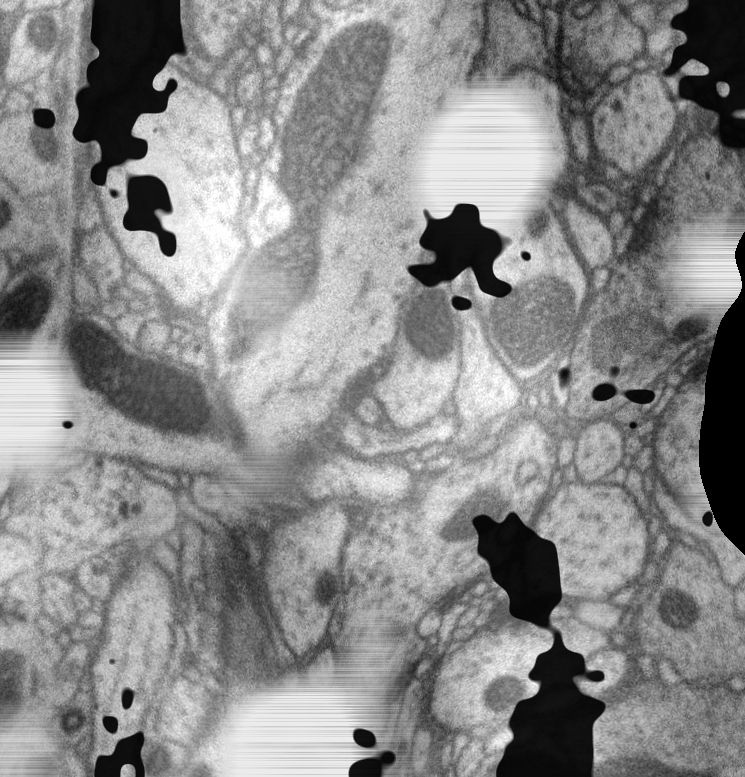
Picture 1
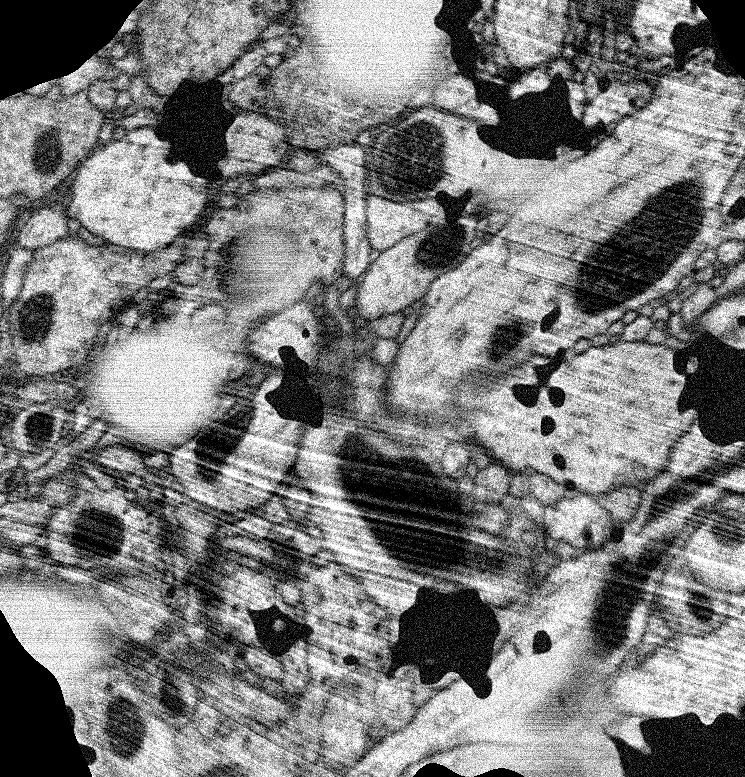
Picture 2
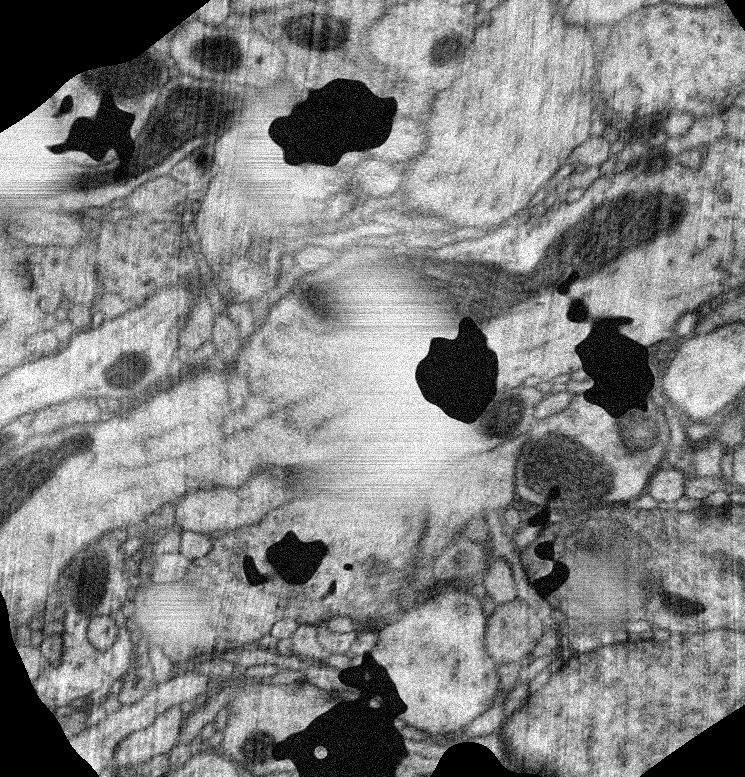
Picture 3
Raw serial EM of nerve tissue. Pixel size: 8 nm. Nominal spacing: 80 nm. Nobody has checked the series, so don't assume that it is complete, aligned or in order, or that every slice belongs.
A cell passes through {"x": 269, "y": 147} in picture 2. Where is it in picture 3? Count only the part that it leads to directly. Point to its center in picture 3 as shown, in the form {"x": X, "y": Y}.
{"x": 511, "y": 632}

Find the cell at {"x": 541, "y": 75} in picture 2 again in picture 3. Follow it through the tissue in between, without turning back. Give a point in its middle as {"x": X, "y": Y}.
{"x": 707, "y": 373}

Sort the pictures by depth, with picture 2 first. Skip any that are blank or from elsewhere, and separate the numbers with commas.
2, 1, 3

